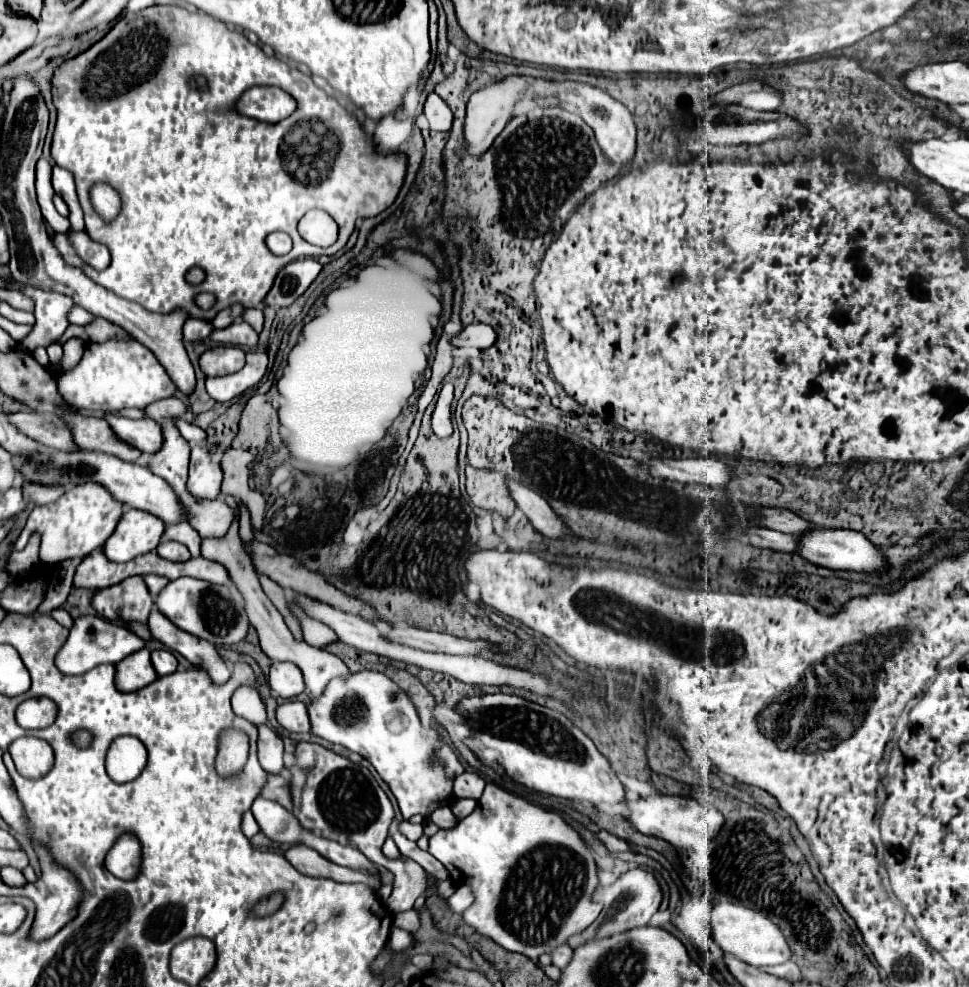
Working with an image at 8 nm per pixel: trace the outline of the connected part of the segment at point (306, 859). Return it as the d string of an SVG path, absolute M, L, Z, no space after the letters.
M291 846L289 850L285 850L285 858L295 870L303 872L305 876L321 876L321 878L331 878L339 882L363 882L373 890L379 888L379 882L375 880L375 876L337 866L307 846Z

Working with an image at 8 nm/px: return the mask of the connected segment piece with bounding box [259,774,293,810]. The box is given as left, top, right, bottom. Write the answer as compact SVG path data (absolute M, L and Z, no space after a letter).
M269 774L267 776L267 786L263 786L261 798L269 798L291 810L291 794L289 794L289 780L283 774Z

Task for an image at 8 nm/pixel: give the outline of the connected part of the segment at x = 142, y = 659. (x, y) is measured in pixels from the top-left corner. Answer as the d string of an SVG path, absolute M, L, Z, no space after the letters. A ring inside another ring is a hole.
M147 648L115 664L115 686L121 692L135 692L155 680L157 680L157 674L155 674L155 668L151 666Z

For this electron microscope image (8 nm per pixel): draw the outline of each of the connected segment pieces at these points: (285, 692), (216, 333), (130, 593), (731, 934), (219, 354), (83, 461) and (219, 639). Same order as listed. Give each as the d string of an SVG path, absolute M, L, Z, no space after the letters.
M273 662L269 674L269 686L277 696L285 700L299 696L305 690L303 674L299 666L295 666L293 662Z
M237 322L237 324L231 324L225 329L214 329L209 336L209 340L215 340L215 342L221 344L241 345L247 346L247 348L255 348L257 346L257 332L245 322Z
M143 576L125 578L111 588L97 590L91 598L91 606L97 610L97 614L111 622L147 622L153 604L155 602L147 590Z
M719 902L711 914L711 926L713 926L713 938L721 946L721 950L727 954L733 954L741 962L763 968L763 966L783 964L791 958L791 948L787 940L783 938L779 926L775 926L767 916L751 908L735 906L729 902Z
M211 348L199 358L199 366L205 368L205 376L227 376L239 372L245 366L245 350L241 348Z
M41 448L35 456L27 458L21 466L17 466L19 474L27 482L39 482L39 484L61 484L61 486L73 486L83 482L99 482L103 484L117 500L131 508L147 510L161 518L165 524L181 524L187 522L187 510L179 502L179 496L167 486L167 482L155 474L151 474L145 466L139 466L135 462L119 460L117 456L101 454L101 452L59 452L51 448Z
M179 578L169 582L157 598L157 608L181 630L203 638L215 646L231 646L241 642L251 626L245 606L241 602L235 602L235 596L227 586L217 586L197 578Z

